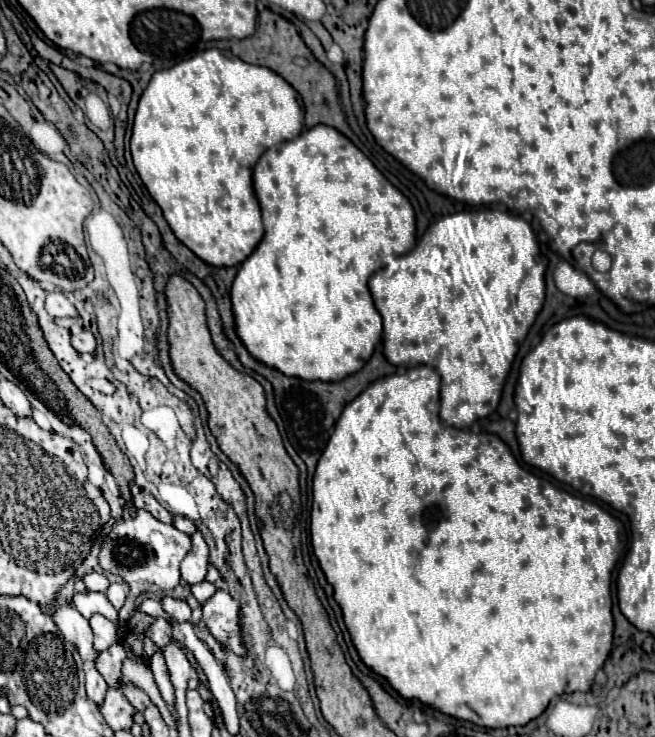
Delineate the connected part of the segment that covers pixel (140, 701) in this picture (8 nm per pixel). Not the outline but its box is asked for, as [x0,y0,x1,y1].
[120,685,150,711]

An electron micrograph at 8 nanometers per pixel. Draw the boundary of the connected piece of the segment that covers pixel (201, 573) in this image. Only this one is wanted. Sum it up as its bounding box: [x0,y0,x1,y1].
[180,531,208,585]

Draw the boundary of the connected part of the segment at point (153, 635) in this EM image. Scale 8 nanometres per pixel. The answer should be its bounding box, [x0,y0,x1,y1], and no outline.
[145,618,172,649]

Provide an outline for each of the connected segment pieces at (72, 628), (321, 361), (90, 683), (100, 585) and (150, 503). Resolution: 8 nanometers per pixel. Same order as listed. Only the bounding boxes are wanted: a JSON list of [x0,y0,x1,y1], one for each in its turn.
[[52,605,96,663],[230,125,416,381],[86,665,108,703],[82,573,108,591],[132,493,172,523]]

